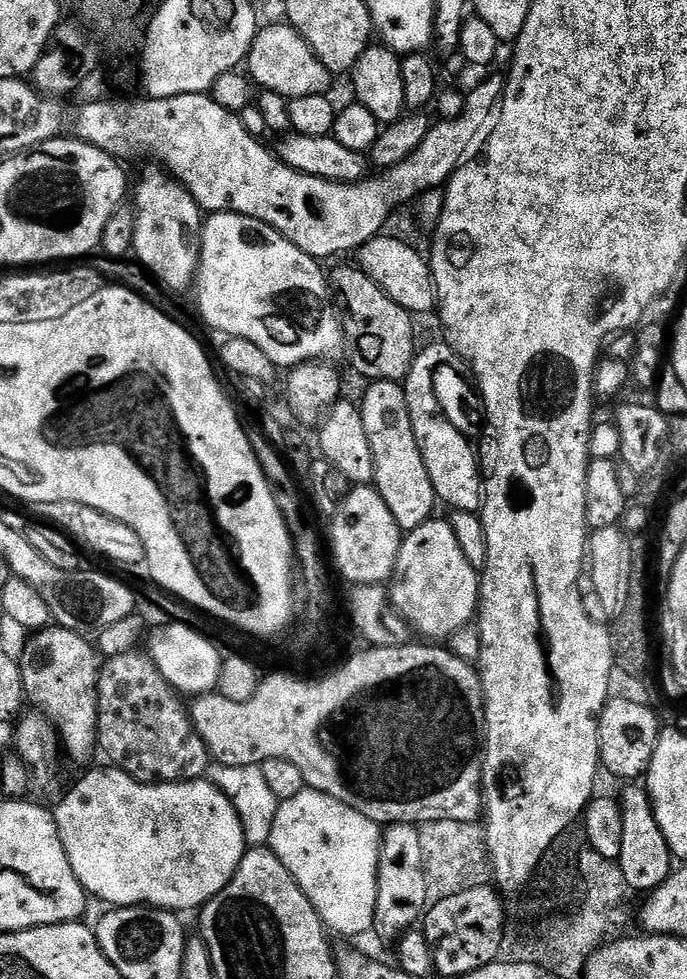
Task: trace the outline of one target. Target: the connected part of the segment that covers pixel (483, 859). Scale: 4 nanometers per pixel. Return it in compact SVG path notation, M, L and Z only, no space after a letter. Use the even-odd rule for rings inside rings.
M440 820L426 823L422 834L428 850L428 869L425 870L426 896L432 894L437 899L457 899L466 896L466 888L482 884L488 876L495 876L491 860L488 859L488 835L483 823ZM460 838L474 838L474 846L462 844Z

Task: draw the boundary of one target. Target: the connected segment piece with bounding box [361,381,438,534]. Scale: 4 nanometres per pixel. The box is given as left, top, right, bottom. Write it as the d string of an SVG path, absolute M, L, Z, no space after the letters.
M377 381L369 386L368 408L363 407L361 414L375 462L372 482L403 533L415 533L433 517L438 488L431 467L429 470L426 464L425 451L417 442L403 387L397 381Z

